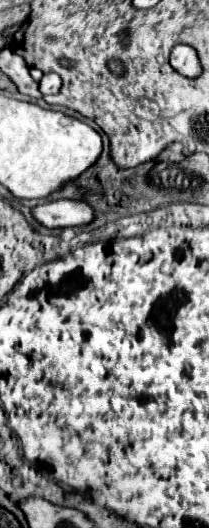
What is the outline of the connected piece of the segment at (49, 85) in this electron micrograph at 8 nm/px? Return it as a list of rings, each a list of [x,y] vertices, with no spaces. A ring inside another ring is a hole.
[[[57,73],[43,75],[43,79],[39,83],[39,89],[41,89],[43,95],[55,95],[55,93],[59,93],[59,89],[61,89],[61,77]]]

